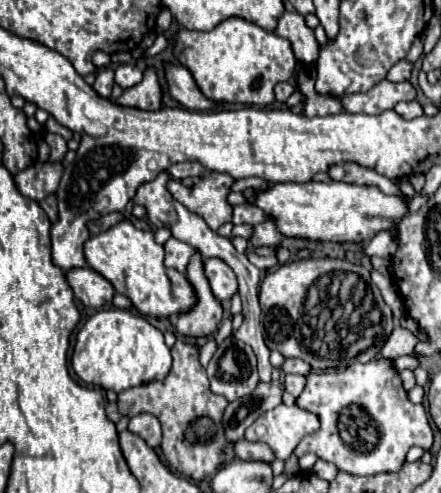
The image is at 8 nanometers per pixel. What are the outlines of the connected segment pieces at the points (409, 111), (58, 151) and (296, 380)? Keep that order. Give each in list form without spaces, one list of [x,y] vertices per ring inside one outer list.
[[[412,100],[412,102],[398,102],[394,106],[394,112],[400,114],[402,118],[416,118],[416,116],[422,116],[424,114],[422,112],[422,106],[416,100]]]
[[[46,134],[44,140],[50,146],[50,158],[48,158],[48,162],[62,162],[64,154],[68,152],[66,140],[62,136],[58,136],[58,134]]]
[[[286,374],[284,376],[284,388],[286,392],[290,392],[294,398],[300,396],[300,392],[304,390],[304,376],[296,376],[296,374]]]

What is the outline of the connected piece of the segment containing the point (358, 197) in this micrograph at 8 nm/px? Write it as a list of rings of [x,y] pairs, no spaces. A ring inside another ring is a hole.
[[[278,182],[266,190],[256,190],[256,198],[254,198],[254,206],[264,210],[264,214],[274,222],[276,230],[280,230],[282,236],[298,236],[298,238],[328,240],[328,242],[364,242],[366,238],[372,238],[376,232],[388,230],[392,224],[400,222],[406,216],[406,202],[408,198],[386,196],[374,186],[356,186],[348,182],[330,182],[330,184]]]

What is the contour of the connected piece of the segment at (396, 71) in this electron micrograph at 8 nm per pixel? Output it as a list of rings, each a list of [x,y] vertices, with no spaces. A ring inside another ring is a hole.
[[[400,60],[400,62],[396,62],[396,64],[390,68],[390,72],[388,72],[386,78],[388,78],[390,82],[404,82],[404,80],[410,78],[410,72],[412,72],[412,62]]]

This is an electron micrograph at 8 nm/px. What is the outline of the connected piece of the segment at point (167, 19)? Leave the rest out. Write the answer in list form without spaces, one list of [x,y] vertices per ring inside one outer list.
[[[166,8],[160,12],[156,20],[156,32],[163,33],[169,29],[173,20],[173,16]]]

